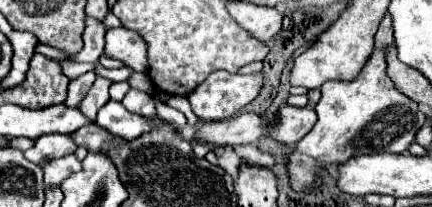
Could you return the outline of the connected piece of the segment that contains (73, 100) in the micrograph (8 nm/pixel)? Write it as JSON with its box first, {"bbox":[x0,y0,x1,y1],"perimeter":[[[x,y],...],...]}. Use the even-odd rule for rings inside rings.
{"bbox":[65,71,96,108],"perimeter":[[[88,71],[75,78],[75,80],[71,80],[71,84],[69,84],[69,96],[65,100],[65,106],[69,106],[69,108],[79,106],[79,102],[85,98],[85,94],[87,94],[93,85],[96,77],[94,71]]]}

